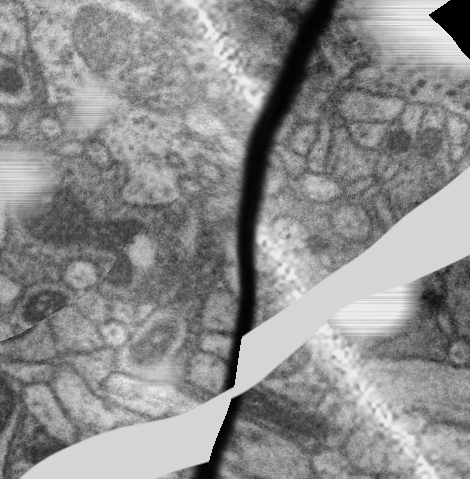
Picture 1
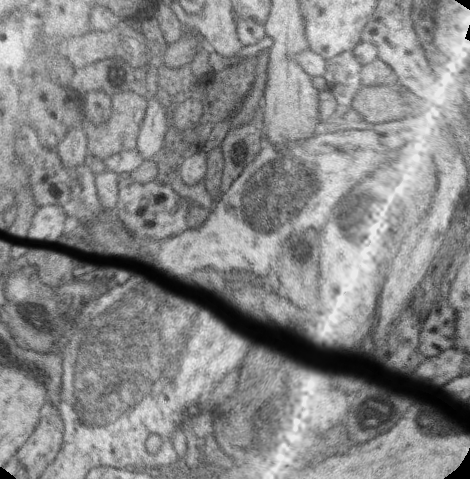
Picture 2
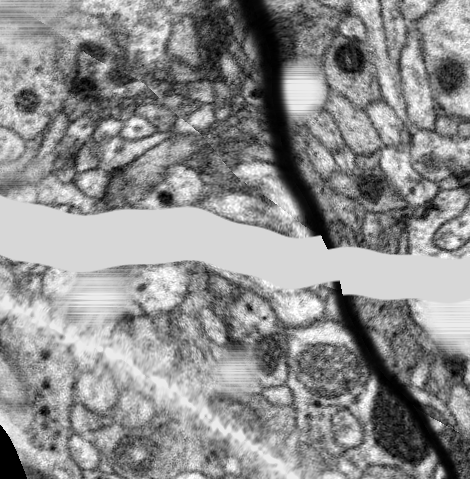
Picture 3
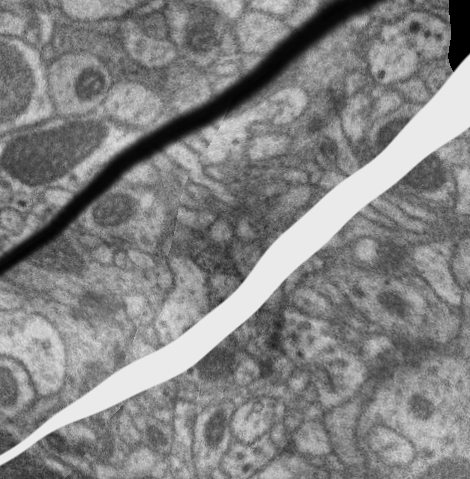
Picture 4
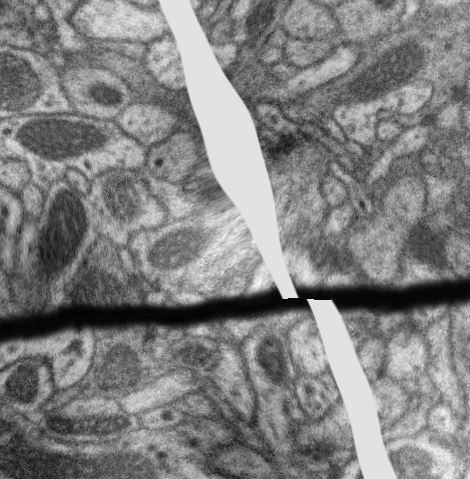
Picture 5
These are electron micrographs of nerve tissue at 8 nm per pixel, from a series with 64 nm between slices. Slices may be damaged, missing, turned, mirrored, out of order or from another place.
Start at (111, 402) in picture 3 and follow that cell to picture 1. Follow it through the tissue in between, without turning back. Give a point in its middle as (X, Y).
(357, 106)

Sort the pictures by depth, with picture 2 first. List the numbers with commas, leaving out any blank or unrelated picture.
2, 1, 3, 4, 5

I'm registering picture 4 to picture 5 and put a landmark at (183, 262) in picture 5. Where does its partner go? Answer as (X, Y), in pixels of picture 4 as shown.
(129, 220)

